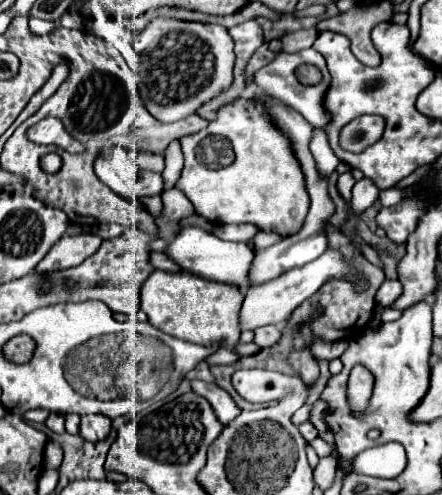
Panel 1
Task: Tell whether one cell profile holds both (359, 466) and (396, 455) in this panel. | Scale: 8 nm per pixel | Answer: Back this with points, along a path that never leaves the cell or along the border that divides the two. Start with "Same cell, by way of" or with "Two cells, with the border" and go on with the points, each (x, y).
Same cell, by way of (378, 462)

